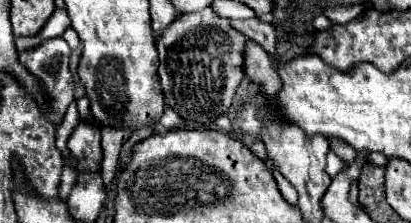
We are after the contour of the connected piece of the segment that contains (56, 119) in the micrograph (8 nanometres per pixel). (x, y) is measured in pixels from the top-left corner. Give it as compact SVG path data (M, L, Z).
M54 37L28 53L20 53L22 65L46 87L46 95L50 95L50 115L46 115L46 119L56 125L62 121L66 107L74 101L74 81L68 69L70 51L72 49L62 37Z

